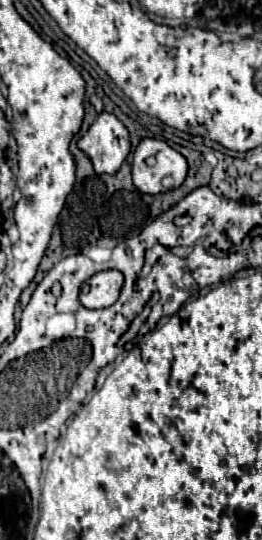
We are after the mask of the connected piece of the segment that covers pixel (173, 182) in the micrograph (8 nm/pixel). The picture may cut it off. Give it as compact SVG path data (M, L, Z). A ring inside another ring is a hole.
M143 139L133 155L133 183L139 191L159 195L181 187L187 161L161 139Z

